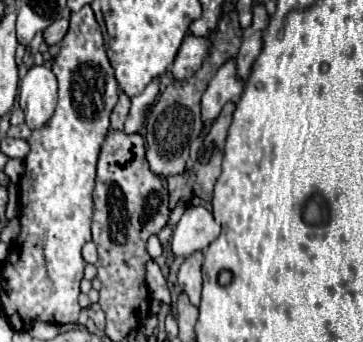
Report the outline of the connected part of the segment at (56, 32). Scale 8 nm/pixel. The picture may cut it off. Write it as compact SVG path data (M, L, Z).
M61 18L61 20L53 22L53 24L43 32L43 40L45 40L45 44L47 44L47 46L55 46L55 44L59 44L59 42L63 40L67 28L69 28L69 20L67 20L67 18Z

